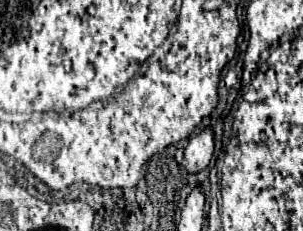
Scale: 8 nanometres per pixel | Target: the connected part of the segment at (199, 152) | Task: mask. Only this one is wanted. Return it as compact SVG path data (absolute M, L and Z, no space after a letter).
M204 129L202 133L194 135L188 143L188 147L184 149L184 163L182 167L188 173L200 173L202 169L208 167L210 157L214 153L214 137L210 129Z

